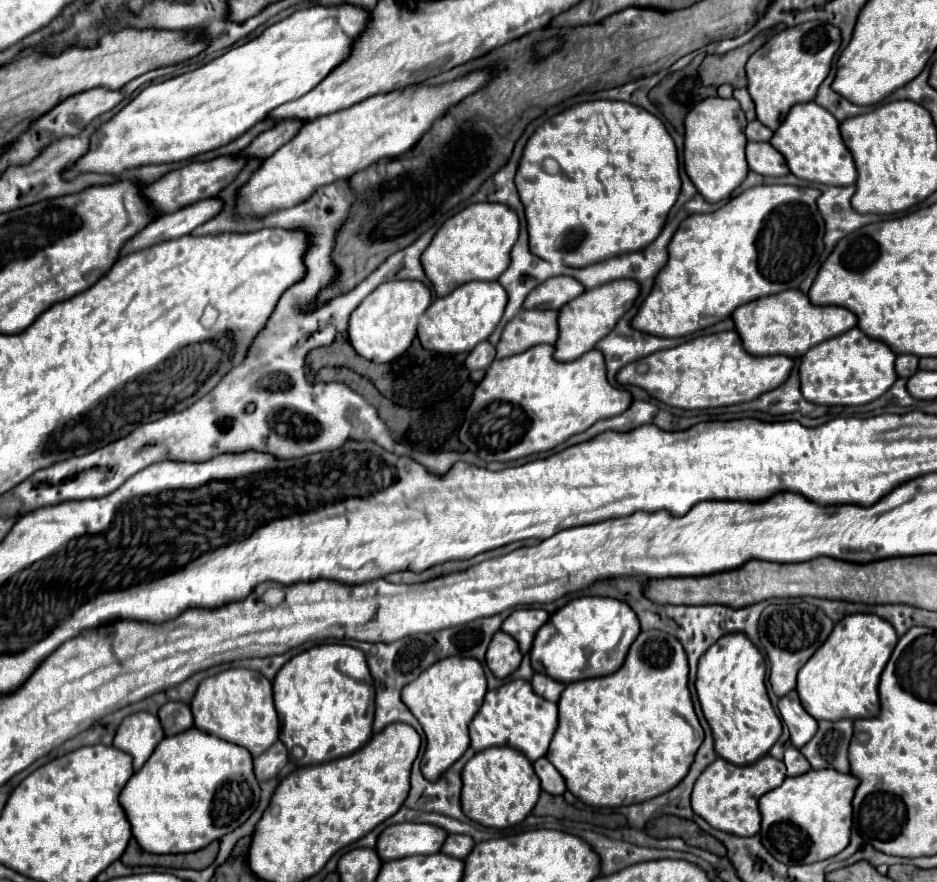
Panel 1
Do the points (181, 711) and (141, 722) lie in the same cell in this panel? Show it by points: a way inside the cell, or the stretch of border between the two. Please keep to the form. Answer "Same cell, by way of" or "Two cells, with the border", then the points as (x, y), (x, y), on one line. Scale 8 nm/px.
Two cells, with the border (158, 716), (159, 721), (161, 722), (161, 727), (164, 729), (164, 734), (166, 736)

